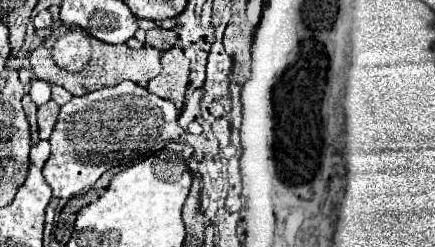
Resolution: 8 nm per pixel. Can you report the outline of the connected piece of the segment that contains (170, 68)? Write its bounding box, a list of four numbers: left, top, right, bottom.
[148,47,190,109]

